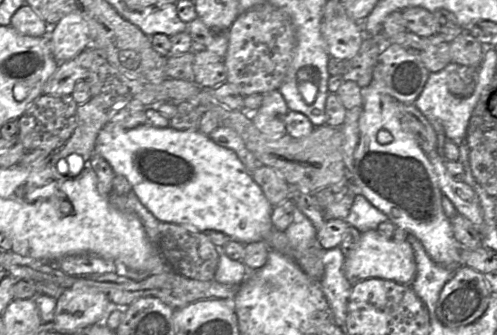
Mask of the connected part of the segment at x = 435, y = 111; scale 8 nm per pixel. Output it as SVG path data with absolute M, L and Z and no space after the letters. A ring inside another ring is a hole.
M452 62L447 64L440 71L430 72L427 82L421 94L414 102L414 105L430 123L431 121L438 121L441 123L446 138L459 146L459 161L463 164L465 173L472 174L469 162L468 146L460 144L466 138L469 120L478 102L478 99L480 98L480 94L477 94L477 91L474 90L470 96L454 96L450 93L448 89L448 79L450 75L453 72L456 72L458 69L459 64Z

